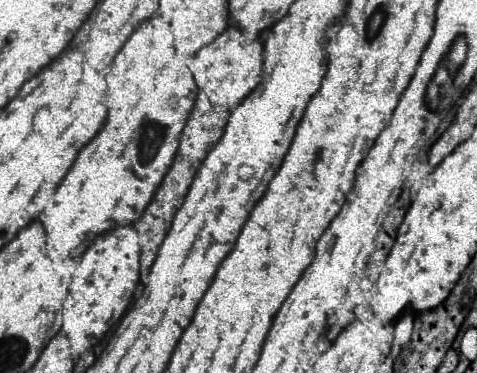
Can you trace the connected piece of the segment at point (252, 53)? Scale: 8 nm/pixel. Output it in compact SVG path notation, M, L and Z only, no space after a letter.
M228 28L212 44L198 50L190 58L188 68L212 104L226 104L232 110L260 84L260 76L264 76L264 44L240 28Z

